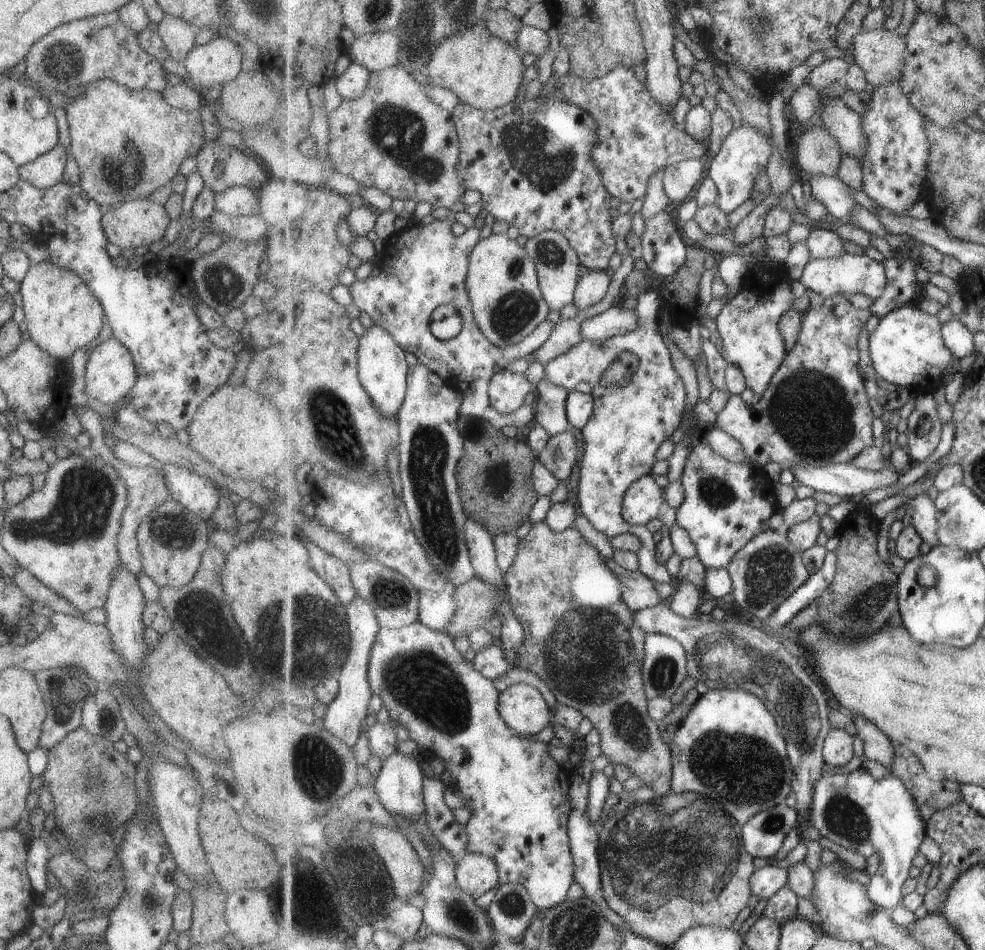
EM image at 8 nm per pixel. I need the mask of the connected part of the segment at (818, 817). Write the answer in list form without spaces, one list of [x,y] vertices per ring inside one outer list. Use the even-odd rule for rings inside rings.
[[[863,768],[848,774],[822,776],[814,788],[809,818],[821,835],[834,843],[857,850],[865,858],[876,854],[879,865],[870,877],[869,898],[886,909],[901,905],[913,858],[920,851],[928,827],[918,801],[903,780],[890,771],[882,779],[875,780]]]

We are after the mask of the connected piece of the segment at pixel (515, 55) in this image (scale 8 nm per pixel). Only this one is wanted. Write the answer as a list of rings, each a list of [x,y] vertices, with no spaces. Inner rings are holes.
[[[473,26],[459,38],[443,39],[430,52],[423,74],[433,85],[449,89],[464,103],[488,111],[513,102],[521,80],[529,80],[530,68],[523,66],[522,56],[518,48],[502,41],[488,28]]]

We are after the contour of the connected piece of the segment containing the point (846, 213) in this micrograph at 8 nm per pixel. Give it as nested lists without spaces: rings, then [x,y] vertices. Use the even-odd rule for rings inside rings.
[[[815,175],[808,181],[816,199],[827,207],[831,215],[844,224],[851,223],[851,210],[855,203],[865,203],[863,199],[851,196],[850,186],[839,176]]]

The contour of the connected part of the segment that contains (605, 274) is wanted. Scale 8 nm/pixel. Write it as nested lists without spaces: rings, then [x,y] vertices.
[[[585,271],[575,289],[574,302],[578,310],[601,302],[611,284],[611,271]]]

